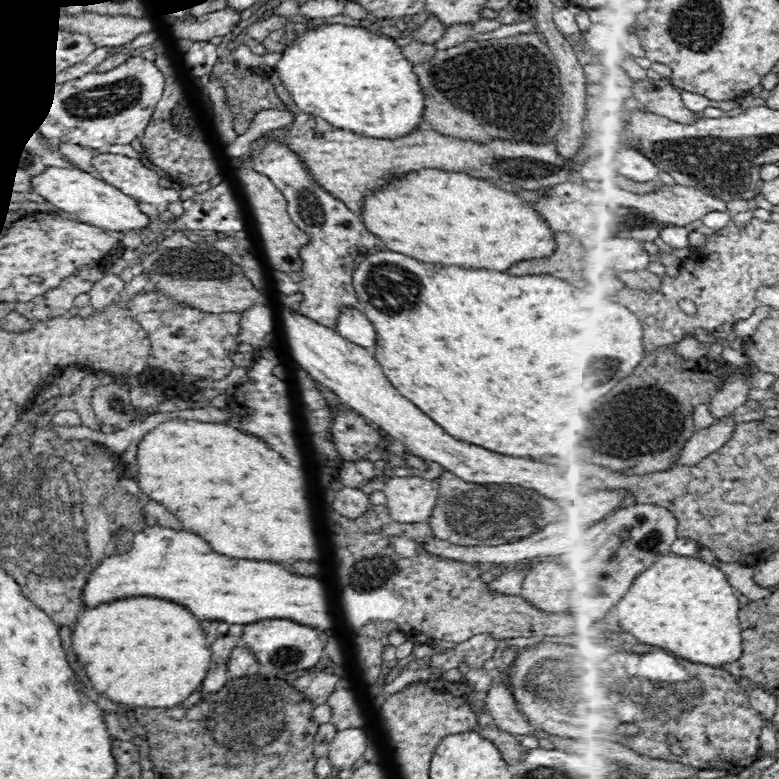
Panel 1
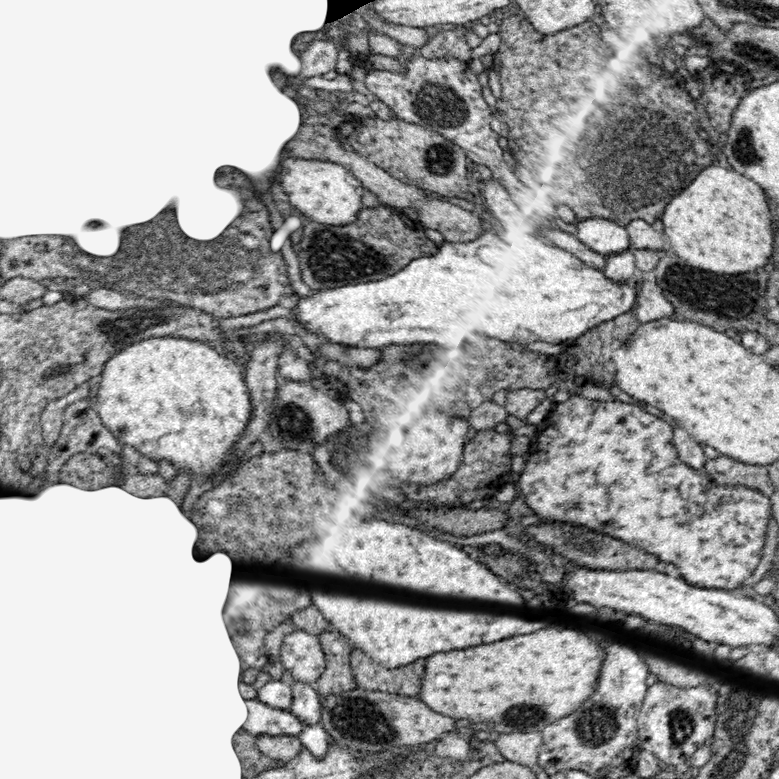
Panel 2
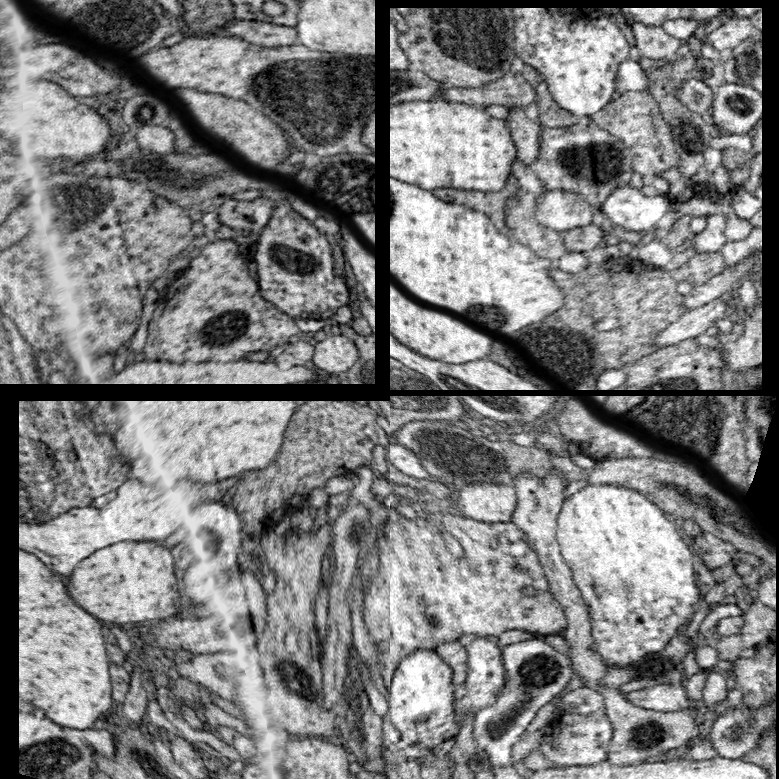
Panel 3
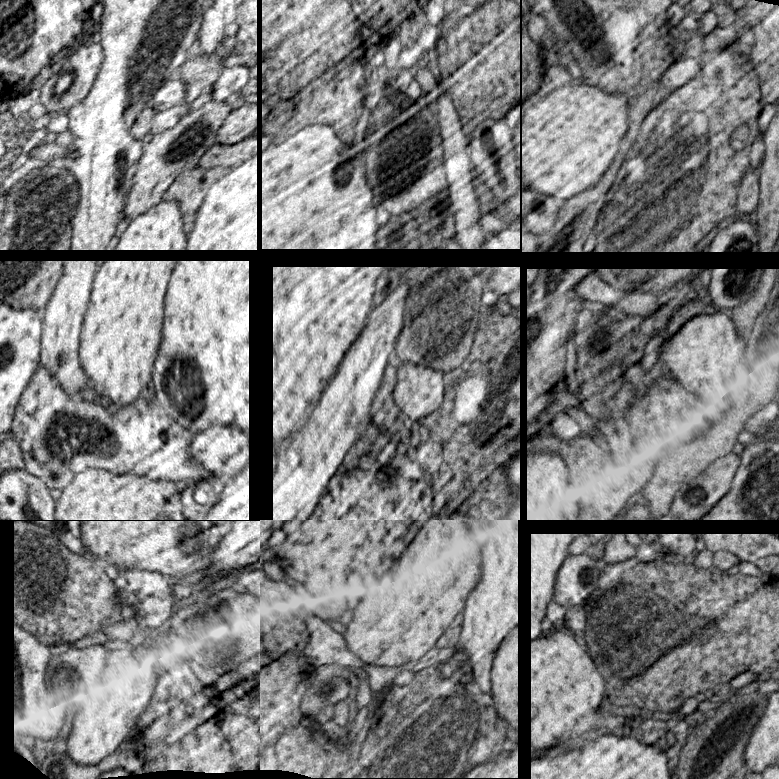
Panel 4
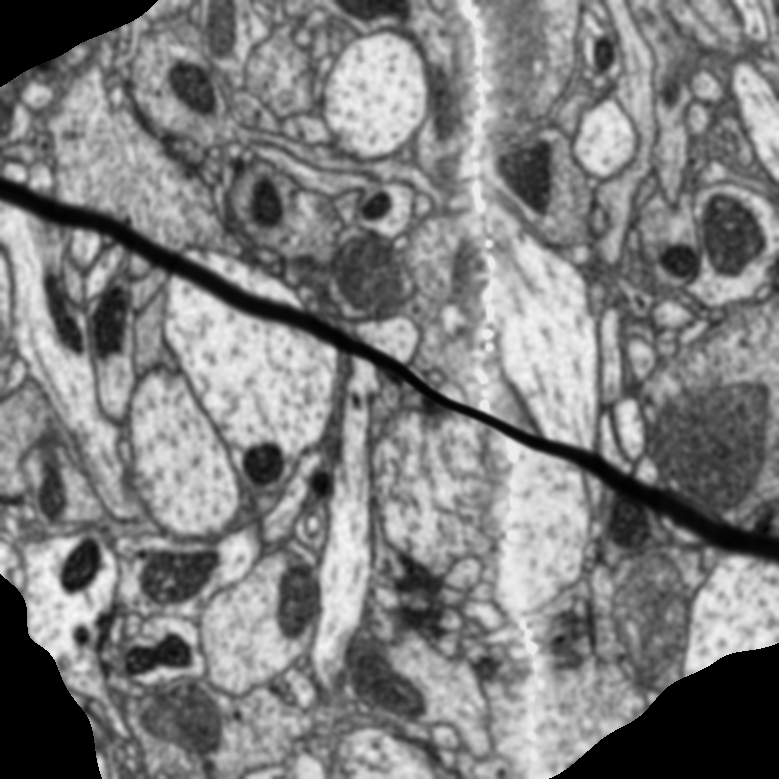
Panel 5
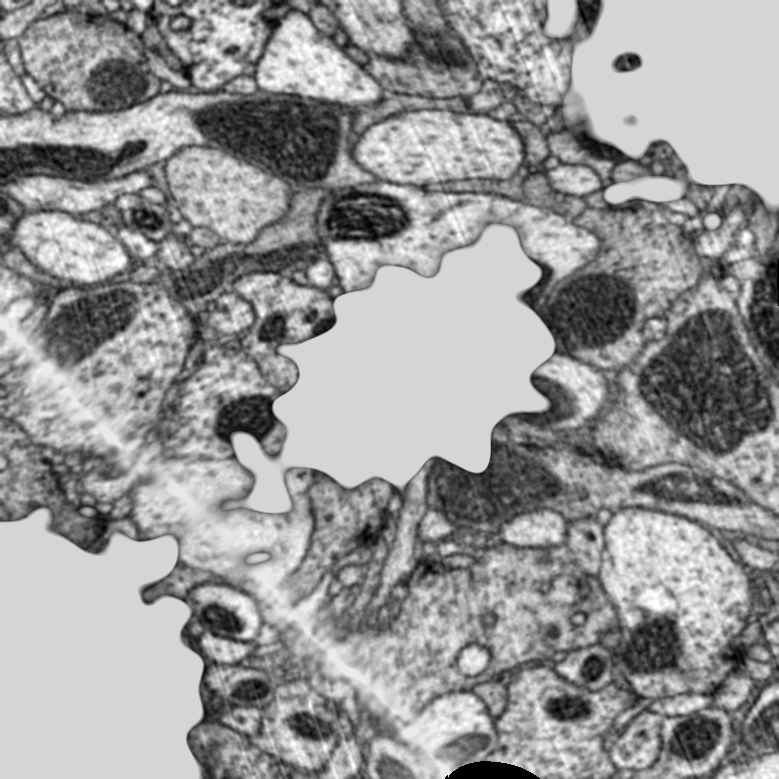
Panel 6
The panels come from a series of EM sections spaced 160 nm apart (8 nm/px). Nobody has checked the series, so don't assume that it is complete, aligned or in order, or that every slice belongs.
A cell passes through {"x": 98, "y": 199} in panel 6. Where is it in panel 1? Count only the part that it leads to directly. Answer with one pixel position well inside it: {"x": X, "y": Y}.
{"x": 124, "y": 172}

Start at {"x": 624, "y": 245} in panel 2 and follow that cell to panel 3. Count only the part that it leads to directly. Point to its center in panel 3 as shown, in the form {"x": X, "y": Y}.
{"x": 219, "y": 537}

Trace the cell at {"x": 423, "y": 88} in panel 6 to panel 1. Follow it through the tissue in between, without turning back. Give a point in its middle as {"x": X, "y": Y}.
{"x": 515, "y": 88}

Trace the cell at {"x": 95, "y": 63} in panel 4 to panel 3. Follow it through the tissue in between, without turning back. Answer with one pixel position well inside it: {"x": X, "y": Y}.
{"x": 654, "y": 43}

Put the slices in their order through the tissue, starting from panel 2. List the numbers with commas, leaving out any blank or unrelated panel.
2, 5, 4, 1, 3, 6

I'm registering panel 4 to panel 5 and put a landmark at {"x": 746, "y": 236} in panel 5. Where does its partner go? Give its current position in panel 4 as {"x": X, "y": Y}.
{"x": 763, "y": 508}

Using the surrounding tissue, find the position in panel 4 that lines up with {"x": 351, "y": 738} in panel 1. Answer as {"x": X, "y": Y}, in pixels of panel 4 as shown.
{"x": 681, "y": 540}

